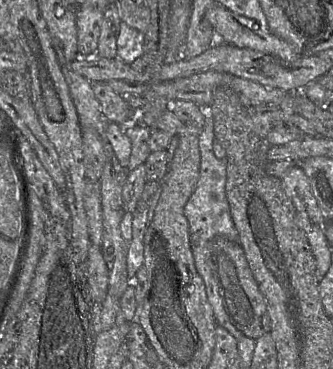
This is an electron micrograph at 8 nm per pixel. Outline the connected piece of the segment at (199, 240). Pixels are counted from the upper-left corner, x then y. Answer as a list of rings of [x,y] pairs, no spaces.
[[[206,113],[205,122],[199,135],[200,169],[199,179],[194,193],[184,207],[184,214],[189,224],[190,243],[194,256],[195,267],[201,276],[206,289],[207,299],[212,307],[217,325],[225,328],[237,340],[246,337],[230,322],[216,280],[206,260],[206,243],[213,238],[223,237],[239,244],[239,234],[234,225],[230,206],[226,197],[225,184],[227,180],[227,163],[225,159],[217,158],[213,153],[214,125],[213,119]]]

